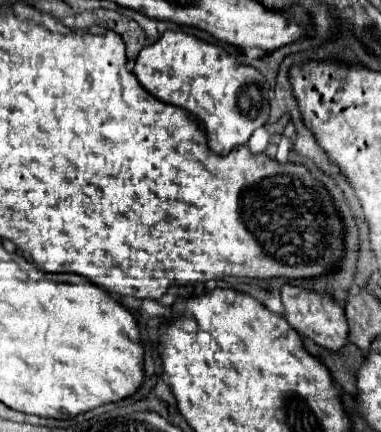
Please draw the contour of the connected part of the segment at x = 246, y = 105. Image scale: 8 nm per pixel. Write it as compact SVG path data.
M166 30L160 36L160 40L142 48L142 52L136 58L134 74L136 74L138 82L160 102L184 108L184 110L192 112L194 116L202 118L202 122L206 124L206 130L208 130L208 142L220 154L230 152L238 144L246 144L248 138L252 136L252 132L260 126L264 126L268 120L270 104L268 104L268 96L266 96L266 92L268 92L266 86L270 86L270 84L266 82L266 78L256 68L238 64L238 60L234 56L226 54L222 48L202 42L196 36L190 36L182 30Z

